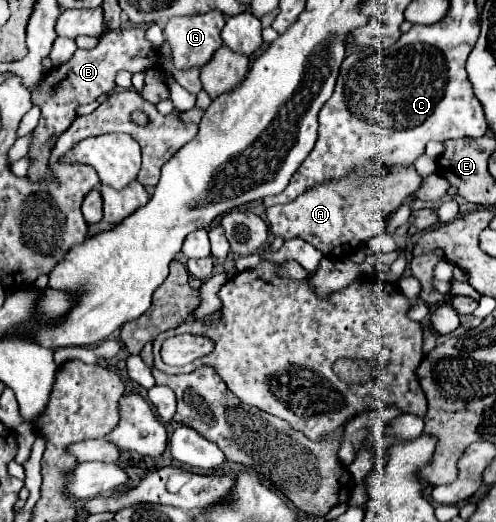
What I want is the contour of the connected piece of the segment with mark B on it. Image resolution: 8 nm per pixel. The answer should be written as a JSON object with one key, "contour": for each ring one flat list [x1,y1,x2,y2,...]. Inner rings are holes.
{"contour":[[119,27,117,31,103,31,99,37,99,45,93,49,77,49,73,57,59,65,59,69,51,69,47,73,47,79,39,83,35,91,31,91,31,103,41,109,41,119,37,127,33,129,33,139,27,157,33,157,33,165,29,165,27,171,27,181,31,183,45,183,45,181,55,181,49,169,49,157,53,151,53,143,49,141,51,137,59,137,65,133,71,123,75,121,75,111,81,105,87,105,95,101,101,93,111,93,115,89,115,77,119,71,129,71,129,73,147,73,149,69,169,69,175,77,175,81,185,87,191,93,201,91,201,81,199,81,199,67,191,67,191,71,175,71,171,67,171,51,167,45,155,47,147,37,141,27]]}

